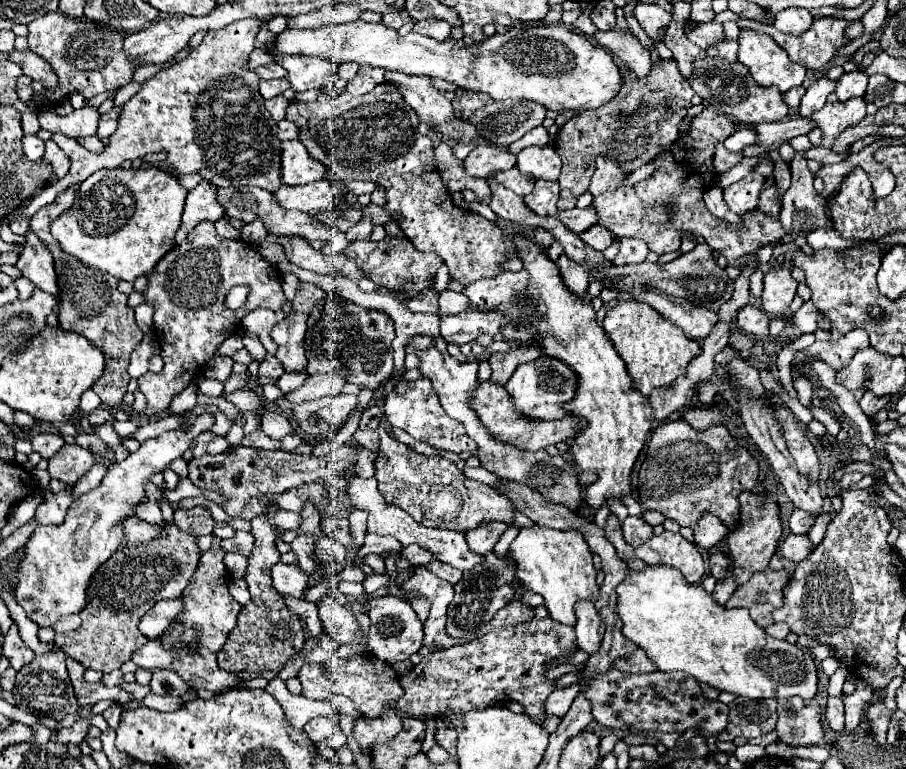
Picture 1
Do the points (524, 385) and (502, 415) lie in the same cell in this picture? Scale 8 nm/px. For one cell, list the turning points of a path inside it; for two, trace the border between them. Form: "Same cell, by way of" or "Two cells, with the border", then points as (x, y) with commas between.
Two cells, with the border (505, 386), (507, 393), (512, 397), (512, 410), (515, 410), (516, 414), (532, 422), (547, 422)

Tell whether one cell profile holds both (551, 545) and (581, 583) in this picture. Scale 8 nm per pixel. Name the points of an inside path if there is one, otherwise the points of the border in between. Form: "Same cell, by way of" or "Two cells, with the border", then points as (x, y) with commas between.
Same cell, by way of (575, 570)

